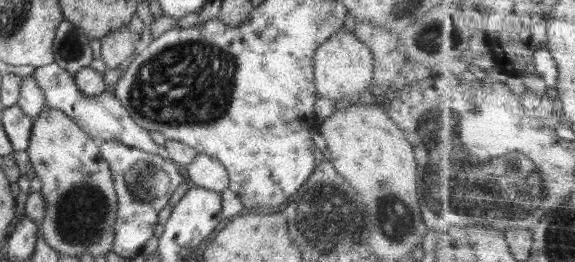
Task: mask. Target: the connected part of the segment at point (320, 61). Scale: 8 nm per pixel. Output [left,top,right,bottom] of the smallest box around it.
[313,28,374,100]

